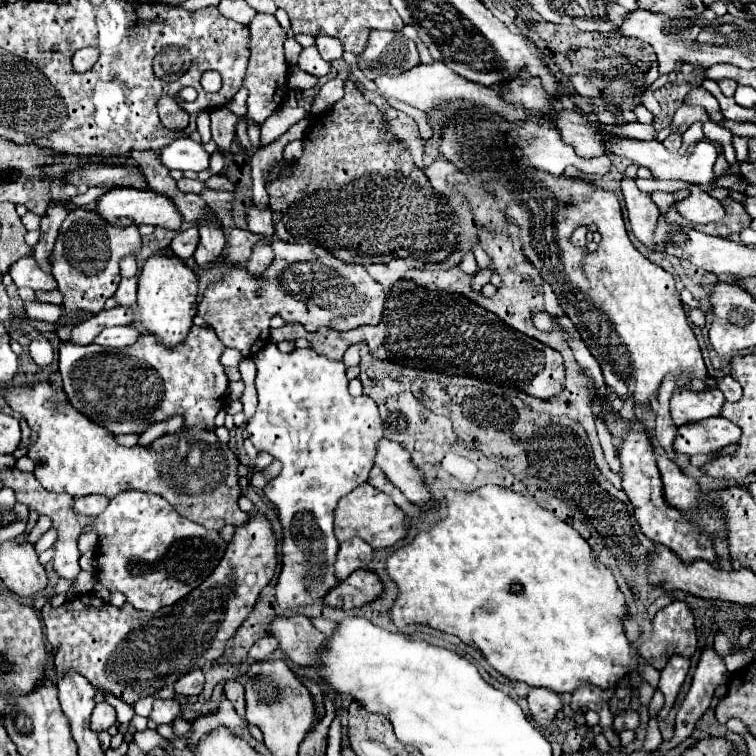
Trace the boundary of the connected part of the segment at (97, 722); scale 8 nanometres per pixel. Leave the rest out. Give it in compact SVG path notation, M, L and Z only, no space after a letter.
M98 703L92 711L92 721L90 721L90 727L92 731L100 733L100 731L106 731L110 725L116 723L116 711L112 705L108 703Z

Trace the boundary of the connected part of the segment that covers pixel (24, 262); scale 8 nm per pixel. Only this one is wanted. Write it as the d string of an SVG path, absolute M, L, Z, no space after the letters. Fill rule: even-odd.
M34 255L22 257L16 261L16 265L10 267L10 275L16 283L16 287L30 287L30 289L56 289L56 281L52 279L52 275L48 275L46 271L40 269L40 265L36 263Z

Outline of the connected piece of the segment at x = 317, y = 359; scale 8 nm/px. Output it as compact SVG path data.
M268 343L254 355L254 363L258 367L258 407L248 421L250 441L258 451L266 451L282 461L280 475L264 487L266 497L278 507L282 523L282 571L276 585L276 601L282 609L324 605L328 591L340 583L334 573L336 551L340 547L332 529L334 509L344 495L368 481L376 457L376 443L384 437L382 419L374 399L366 395L352 397L348 393L346 365L342 361L332 361L314 349L282 353L276 343Z

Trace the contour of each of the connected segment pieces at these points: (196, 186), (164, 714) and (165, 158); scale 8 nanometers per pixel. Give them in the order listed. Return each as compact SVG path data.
M182 177L176 185L178 185L178 189L184 191L184 193L200 193L200 191L204 189L204 183L198 181L198 179L184 179L184 177Z
M156 699L150 719L154 719L158 725L172 723L178 717L178 713L180 713L180 703L176 703L174 699Z
M176 139L168 147L160 151L160 159L168 169L180 169L180 171L194 171L200 173L210 167L210 155L204 151L202 143L186 139Z

